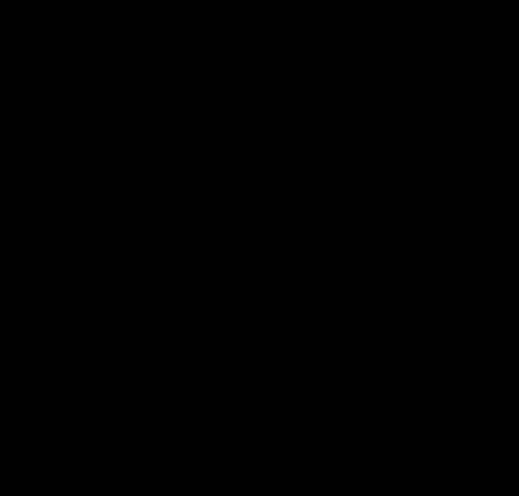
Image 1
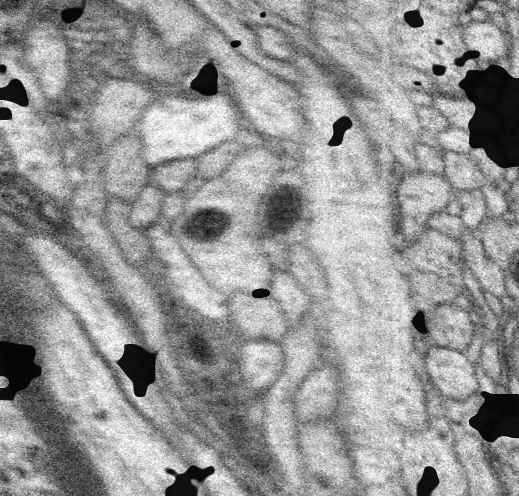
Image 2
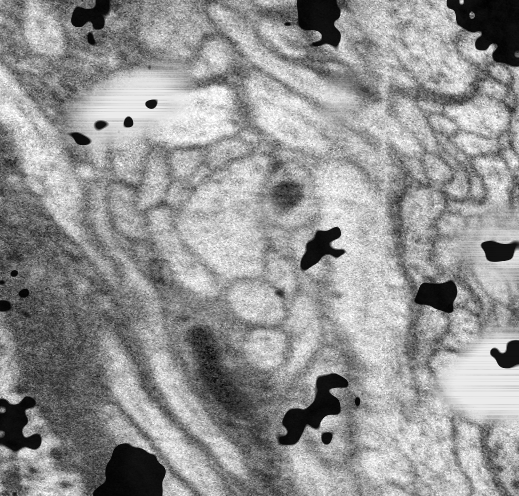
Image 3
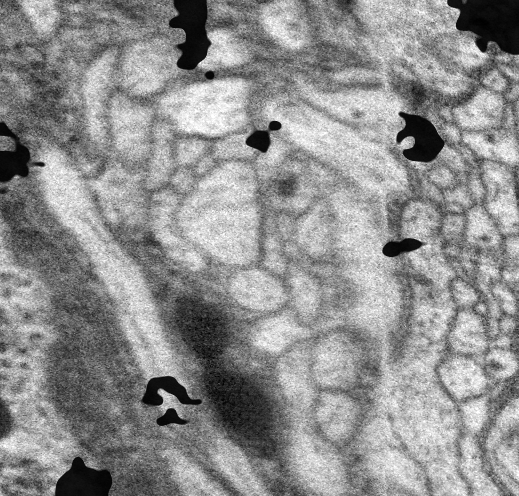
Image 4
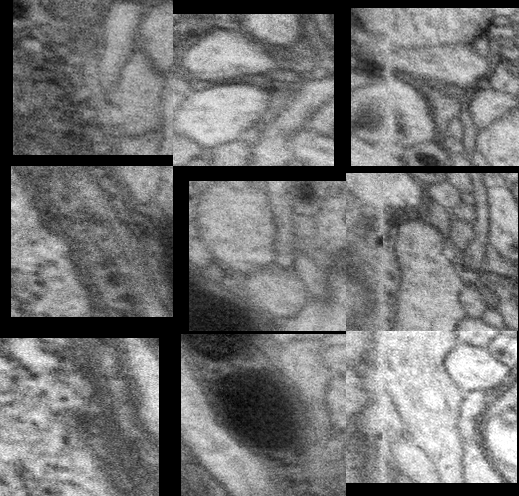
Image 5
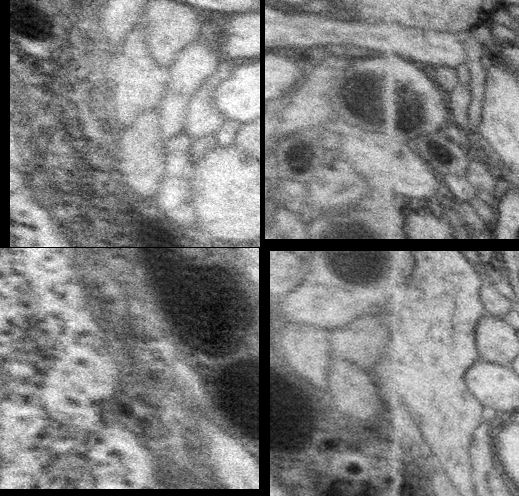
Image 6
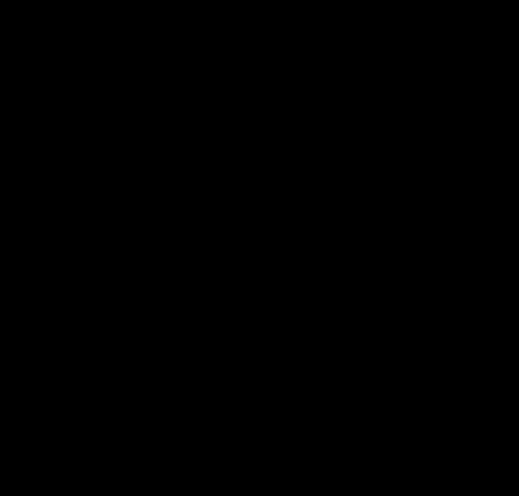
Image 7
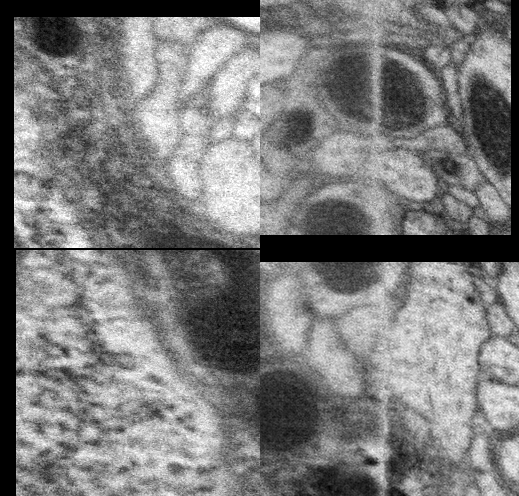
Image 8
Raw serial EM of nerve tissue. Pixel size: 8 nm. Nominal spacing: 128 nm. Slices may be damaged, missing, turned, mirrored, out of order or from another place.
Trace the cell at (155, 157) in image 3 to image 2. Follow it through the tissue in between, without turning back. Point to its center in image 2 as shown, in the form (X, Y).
(148, 205)

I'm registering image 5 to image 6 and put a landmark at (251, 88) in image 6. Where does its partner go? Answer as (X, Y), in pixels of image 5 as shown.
(229, 104)

